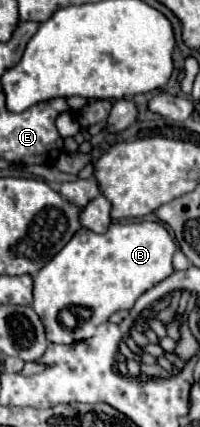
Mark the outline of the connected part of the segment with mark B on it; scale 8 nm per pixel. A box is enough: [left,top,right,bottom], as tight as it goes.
[33,221,177,343]

